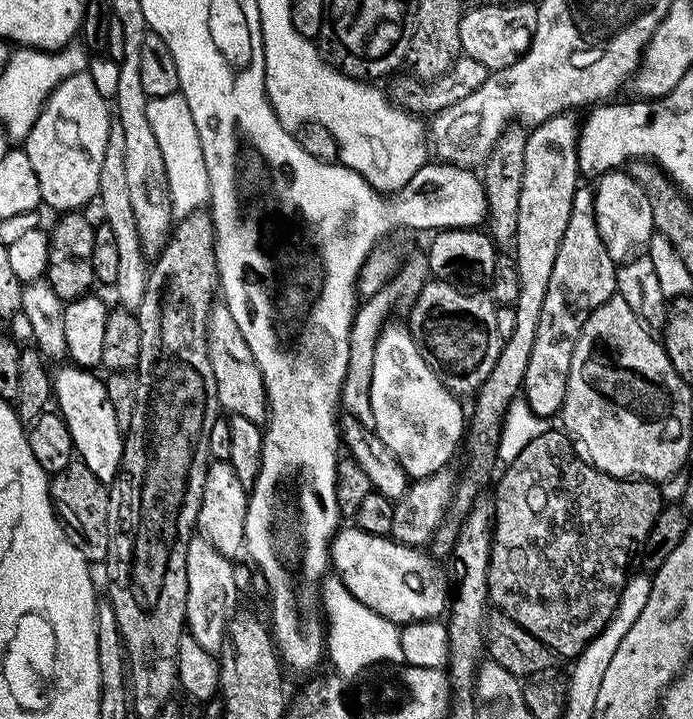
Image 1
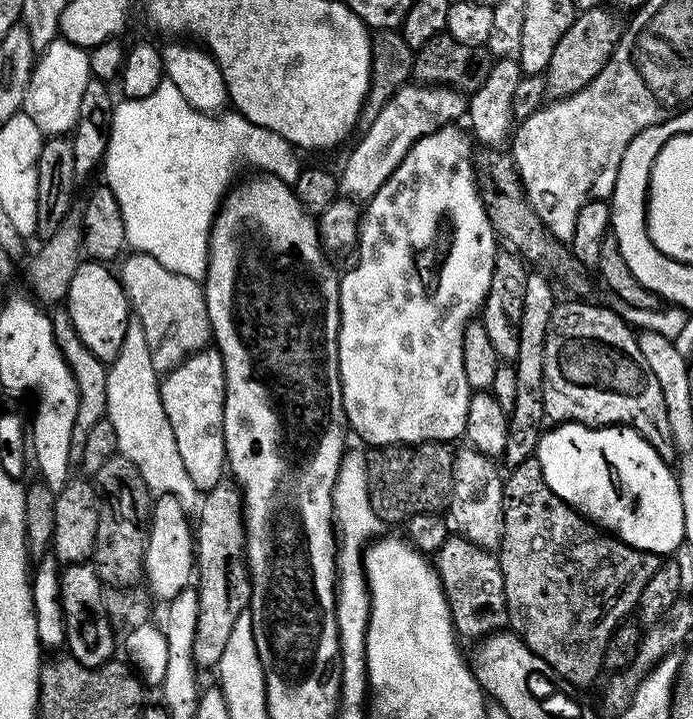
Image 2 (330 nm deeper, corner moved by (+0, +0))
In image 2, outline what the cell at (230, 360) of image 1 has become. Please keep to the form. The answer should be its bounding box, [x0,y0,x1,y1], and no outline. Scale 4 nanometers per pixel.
[119,250,213,374]

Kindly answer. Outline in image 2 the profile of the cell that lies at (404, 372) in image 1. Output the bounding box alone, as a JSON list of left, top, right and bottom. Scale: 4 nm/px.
[338,123,498,446]

